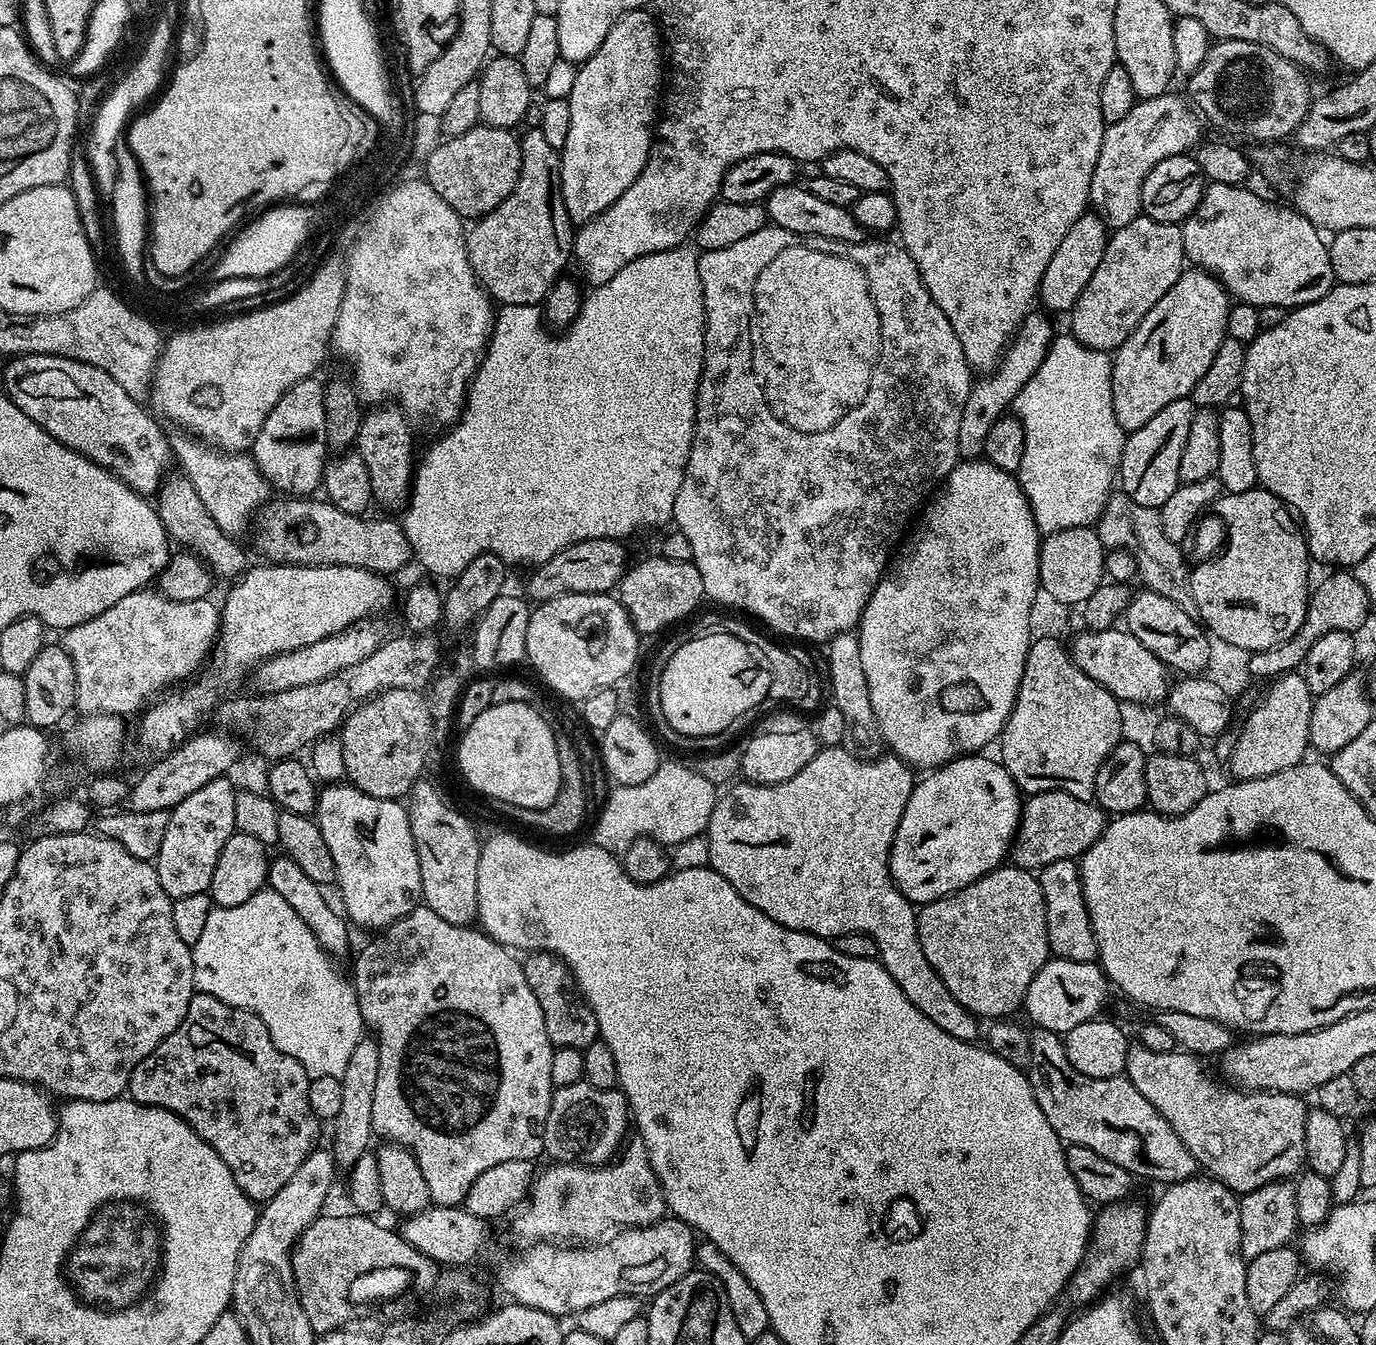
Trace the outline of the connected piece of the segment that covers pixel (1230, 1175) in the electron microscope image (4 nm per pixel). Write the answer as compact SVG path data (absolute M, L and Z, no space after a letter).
M1136 1042L1129 1047L1124 1072L1130 1083L1138 1086L1138 1094L1142 1094L1142 1098L1146 1098L1146 1102L1150 1102L1150 1106L1154 1106L1154 1110L1158 1110L1158 1114L1162 1114L1162 1118L1166 1118L1166 1122L1170 1122L1174 1134L1178 1134L1178 1138L1186 1146L1186 1150L1190 1150L1190 1154L1196 1160L1197 1165L1213 1180L1222 1181L1231 1192L1243 1194L1250 1190L1258 1190L1258 1186L1272 1184L1275 1180L1288 1180L1295 1177L1306 1164L1304 1147L1306 1146L1306 1118L1308 1117L1309 1109L1307 1107L1304 1108L1303 1102L1300 1101L1303 1099L1299 1095L1290 1092L1254 1092L1229 1086L1223 1079L1217 1078L1215 1080L1204 1069L1203 1063L1205 1061L1199 1055L1192 1055L1192 1053L1187 1051L1177 1050L1166 1054L1154 1054L1154 1050L1146 1050L1140 1043Z

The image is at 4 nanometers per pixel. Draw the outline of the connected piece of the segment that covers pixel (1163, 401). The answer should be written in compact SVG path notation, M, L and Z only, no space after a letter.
M1186 270L1154 302L1152 309L1138 322L1138 326L1128 335L1126 342L1116 349L1112 362L1112 401L1114 402L1114 418L1118 418L1118 426L1125 433L1137 432L1162 406L1170 406L1170 402L1178 402L1191 397L1194 386L1210 362L1214 362L1214 354L1218 354L1218 346L1222 346L1228 330L1228 310L1230 297L1223 284L1215 276L1203 270Z

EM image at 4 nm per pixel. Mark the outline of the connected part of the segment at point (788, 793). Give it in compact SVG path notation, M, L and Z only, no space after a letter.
M843 746L821 747L816 756L810 758L810 762L806 762L806 766L802 766L802 770L798 770L798 774L794 774L794 778L777 784L736 782L725 791L729 791L725 796L723 793L717 799L714 810L710 814L710 822L706 833L710 842L710 866L718 874L722 874L722 878L726 878L726 882L730 882L730 886L734 886L734 890L738 890L738 894L742 894L742 898L746 898L746 902L750 902L750 906L762 910L762 914L774 918L774 922L778 922L782 926L825 938L835 938L851 932L861 932L870 938L874 938L874 942L880 951L878 959L890 974L890 978L894 978L894 982L898 982L898 986L902 986L902 994L906 994L906 998L910 998L910 1002L914 1002L914 1006L918 1006L918 1010L922 1010L922 1014L926 1014L926 1018L930 1018L930 1022L934 1022L934 1026L942 1026L942 1030L946 1030L946 1034L950 1034L962 1042L975 1044L982 1036L981 1021L973 1012L967 1012L959 1004L954 998L954 994L950 994L950 990L946 990L942 978L938 978L934 966L930 966L930 962L926 962L926 954L922 954L920 935L916 925L917 909L900 893L898 886L892 880L892 871L888 868L894 834L898 830L898 822L902 822L906 802L910 802L913 783L913 769L907 762L900 760L897 756L885 754L876 760L863 760L854 754L850 754Z

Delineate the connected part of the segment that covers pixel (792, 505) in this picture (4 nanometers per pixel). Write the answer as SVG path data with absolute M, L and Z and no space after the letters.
M765 226L762 230L754 230L754 234L741 238L739 242L734 242L730 246L722 246L718 250L704 250L699 253L698 278L702 282L702 294L704 295L704 369L700 375L700 385L696 395L696 433L692 439L690 458L686 462L678 498L674 498L672 520L678 531L686 534L686 539L690 542L692 547L691 563L695 564L698 574L702 574L704 595L709 601L717 600L718 603L725 604L728 607L725 609L728 610L741 608L742 611L749 612L750 615L757 616L760 620L765 620L774 631L781 632L784 636L797 636L800 640L827 642L838 634L853 631L859 625L874 590L880 585L880 581L889 567L894 549L901 543L902 537L909 527L908 519L912 515L914 515L913 517L917 515L918 509L925 503L924 495L928 491L930 491L929 493L933 491L932 479L935 476L948 477L961 459L958 450L958 422L962 422L962 409L966 407L966 398L970 398L974 373L962 354L962 342L958 342L958 334L954 334L954 326L950 326L950 321L946 318L946 314L942 314L938 302L934 302L934 298L930 298L930 290L926 290L926 286L922 282L914 258L910 258L910 254L904 247L902 246L904 268L896 268L892 262L888 264L886 258L884 260L882 258L862 258L862 254L866 256L866 250L860 250L860 244L854 244L852 261L855 264L862 262L861 269L868 279L870 294L874 298L874 306L878 310L880 319L880 359L876 362L868 393L856 409L847 412L830 430L799 432L786 426L786 422L782 422L770 410L768 400L764 397L764 385L761 377L756 372L757 369L748 362L748 312L752 312L756 306L754 286L760 271L766 266L770 266L772 259L778 258L778 254L782 254L782 250L797 243L797 240L797 236L790 230Z

